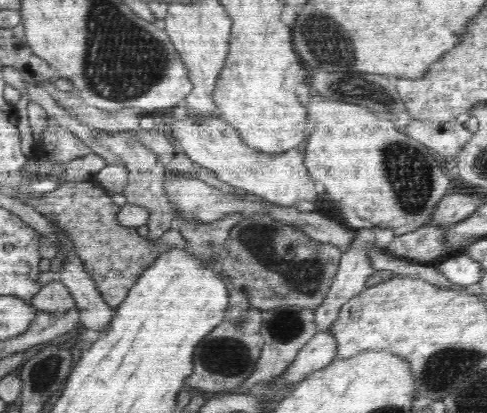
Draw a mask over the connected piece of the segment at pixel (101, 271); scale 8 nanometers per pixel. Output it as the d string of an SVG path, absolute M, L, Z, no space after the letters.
M59 180L59 186L30 204L35 211L59 227L73 243L77 257L83 261L86 272L93 278L103 301L111 308L121 306L139 276L155 264L154 260L165 251L181 248L190 251L190 244L176 226L172 226L159 240L141 237L135 228L121 226L116 221L121 206L113 203L109 193L89 181Z

